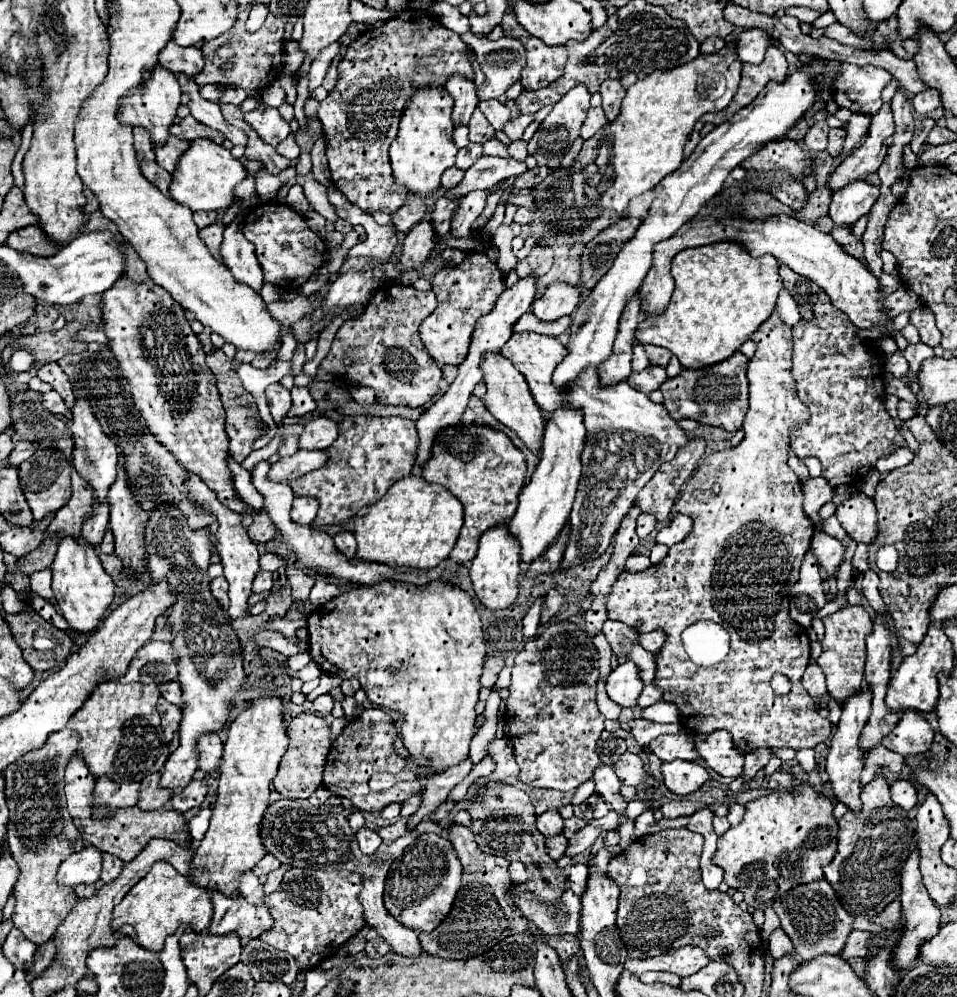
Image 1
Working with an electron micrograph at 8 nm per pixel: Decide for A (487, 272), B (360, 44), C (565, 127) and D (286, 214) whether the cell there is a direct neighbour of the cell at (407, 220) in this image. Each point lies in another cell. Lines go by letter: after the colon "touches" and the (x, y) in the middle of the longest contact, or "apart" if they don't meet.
A: apart
B: touches (401, 205)
C: apart
D: apart

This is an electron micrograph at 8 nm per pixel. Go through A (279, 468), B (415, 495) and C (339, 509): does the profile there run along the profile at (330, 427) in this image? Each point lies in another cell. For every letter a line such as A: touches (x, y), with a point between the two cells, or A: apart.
A: touches (313, 449)
B: apart
C: touches (336, 438)

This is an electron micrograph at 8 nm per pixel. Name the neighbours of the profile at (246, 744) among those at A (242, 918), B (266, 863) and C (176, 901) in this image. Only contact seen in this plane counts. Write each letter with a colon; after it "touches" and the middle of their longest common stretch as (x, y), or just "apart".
A: touches (223, 893)
B: touches (259, 860)
C: touches (196, 884)

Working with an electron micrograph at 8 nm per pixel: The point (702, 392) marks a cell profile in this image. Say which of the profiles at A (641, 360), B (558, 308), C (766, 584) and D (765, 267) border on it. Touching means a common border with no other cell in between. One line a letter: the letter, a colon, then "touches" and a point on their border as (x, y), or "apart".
A: apart
B: apart
C: touches (748, 393)
D: touches (711, 364)

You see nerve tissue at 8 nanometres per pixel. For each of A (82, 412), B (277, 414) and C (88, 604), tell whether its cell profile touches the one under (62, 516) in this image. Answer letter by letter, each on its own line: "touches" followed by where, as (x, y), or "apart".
A: touches (85, 480)
B: apart
C: touches (69, 535)

